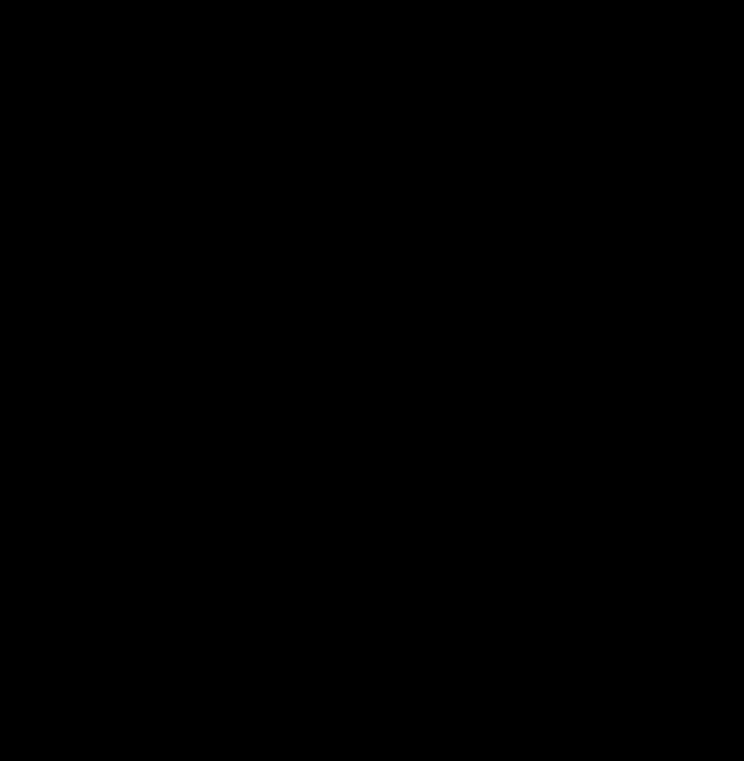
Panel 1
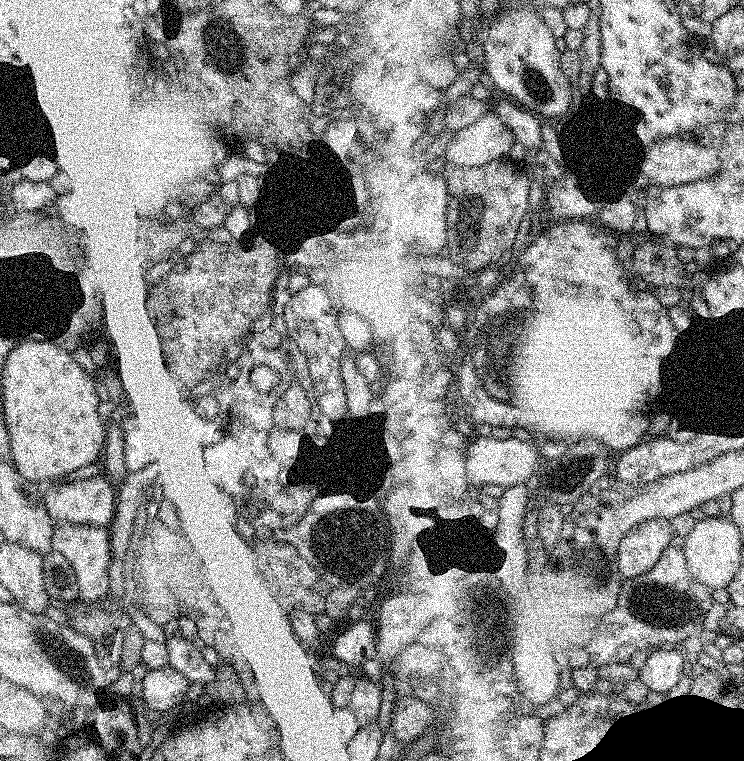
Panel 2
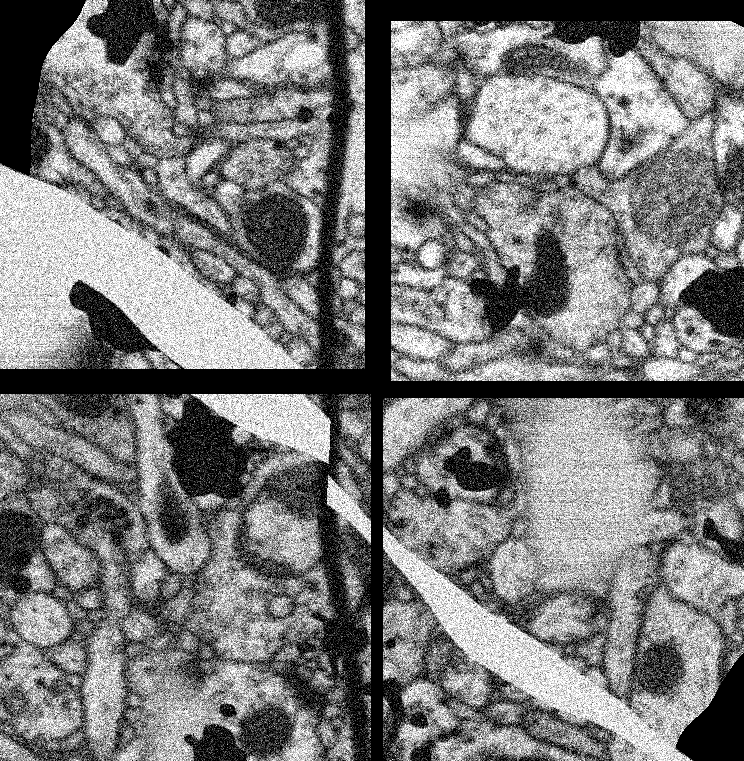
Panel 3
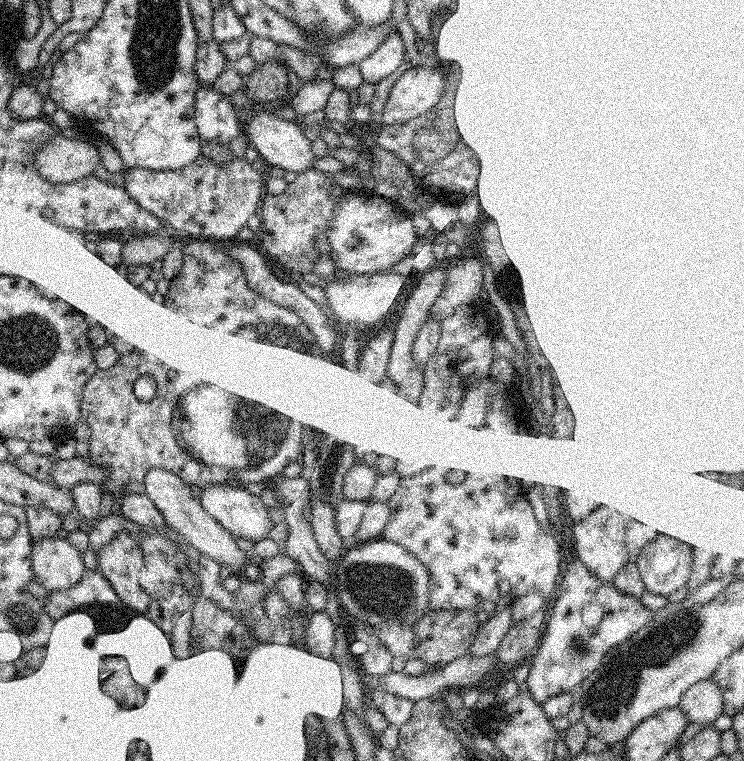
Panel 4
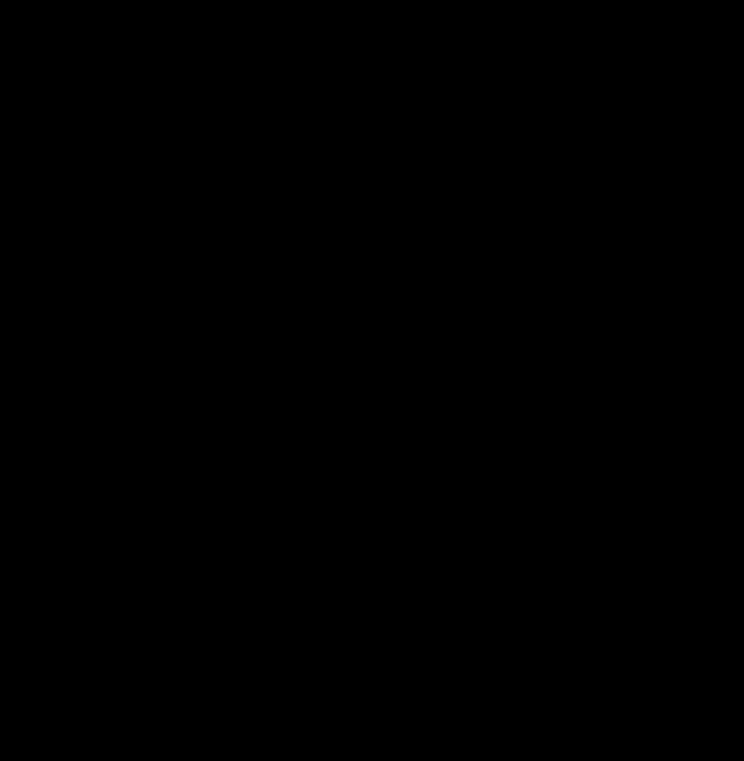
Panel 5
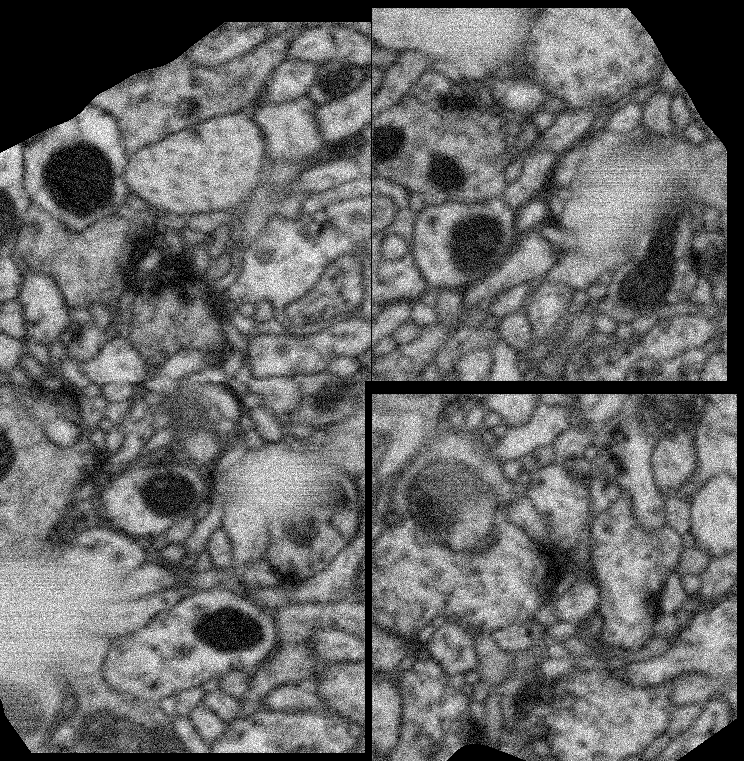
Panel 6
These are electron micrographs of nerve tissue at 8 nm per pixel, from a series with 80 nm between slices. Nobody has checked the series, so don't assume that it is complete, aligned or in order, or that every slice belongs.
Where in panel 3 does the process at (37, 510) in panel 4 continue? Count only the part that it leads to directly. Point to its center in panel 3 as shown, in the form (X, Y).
(70, 655)

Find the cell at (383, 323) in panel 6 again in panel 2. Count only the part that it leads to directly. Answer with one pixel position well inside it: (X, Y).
(358, 399)

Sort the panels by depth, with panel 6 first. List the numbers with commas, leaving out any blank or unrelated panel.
6, 2, 3, 4

